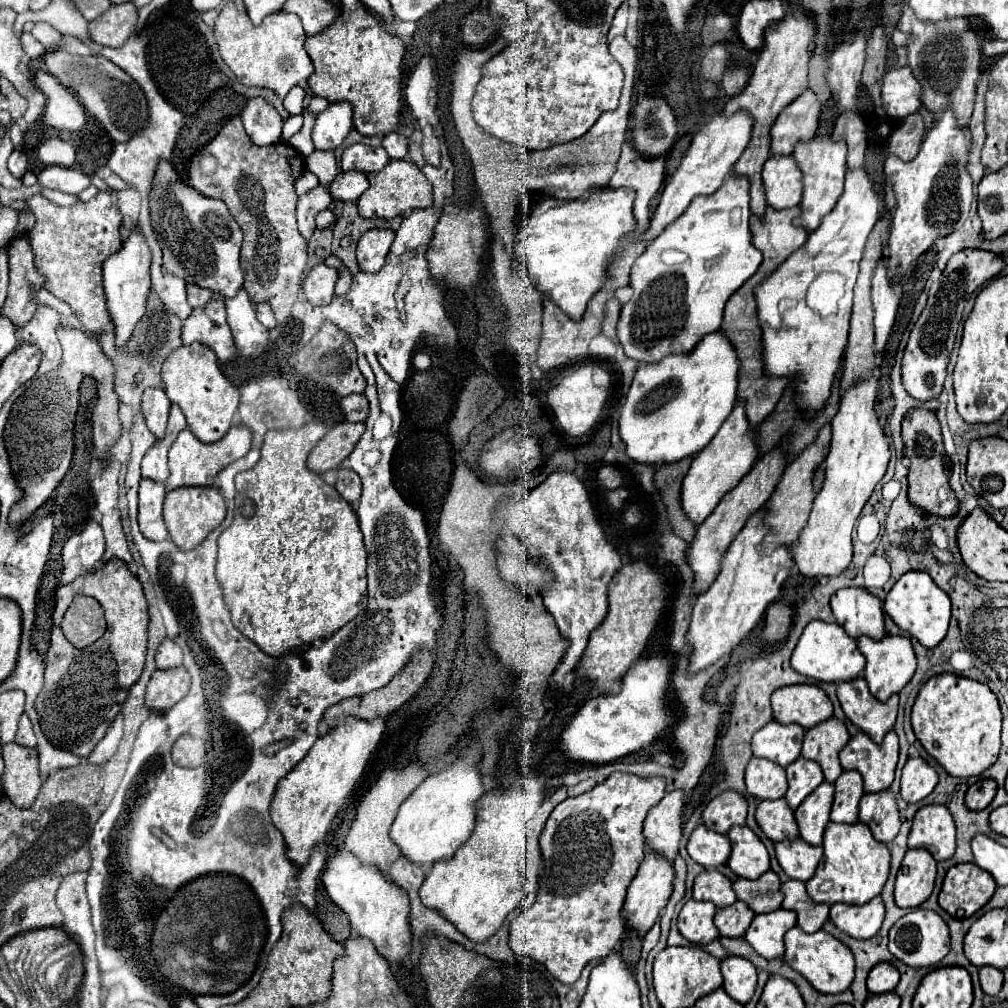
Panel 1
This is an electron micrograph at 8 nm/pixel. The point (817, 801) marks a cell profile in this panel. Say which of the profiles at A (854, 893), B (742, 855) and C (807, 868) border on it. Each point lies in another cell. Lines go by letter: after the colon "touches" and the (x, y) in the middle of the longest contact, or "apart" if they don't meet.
A: touches (823, 833)
B: apart
C: touches (808, 842)

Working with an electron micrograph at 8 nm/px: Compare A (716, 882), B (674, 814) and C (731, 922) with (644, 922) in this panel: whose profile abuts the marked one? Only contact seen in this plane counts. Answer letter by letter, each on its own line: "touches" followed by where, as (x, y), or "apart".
A: apart
B: touches (658, 854)
C: apart

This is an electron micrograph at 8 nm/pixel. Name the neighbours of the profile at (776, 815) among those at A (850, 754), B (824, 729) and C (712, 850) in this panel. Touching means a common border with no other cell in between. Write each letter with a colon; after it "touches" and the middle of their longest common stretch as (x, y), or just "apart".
A: apart
B: apart
C: apart

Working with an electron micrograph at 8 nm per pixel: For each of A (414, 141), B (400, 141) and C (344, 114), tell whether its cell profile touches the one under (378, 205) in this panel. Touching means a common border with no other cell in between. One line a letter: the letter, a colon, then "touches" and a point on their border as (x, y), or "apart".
A: touches (413, 162)
B: touches (398, 158)
C: apart

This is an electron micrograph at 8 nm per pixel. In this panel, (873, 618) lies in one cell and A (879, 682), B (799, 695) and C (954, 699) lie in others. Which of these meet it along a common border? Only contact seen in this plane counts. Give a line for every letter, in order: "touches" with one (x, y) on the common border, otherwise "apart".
A: touches (871, 637)
B: apart
C: apart

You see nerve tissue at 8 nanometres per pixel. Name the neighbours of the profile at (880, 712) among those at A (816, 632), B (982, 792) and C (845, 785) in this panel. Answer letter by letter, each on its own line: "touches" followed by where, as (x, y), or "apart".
A: touches (849, 680)
B: apart
C: apart

